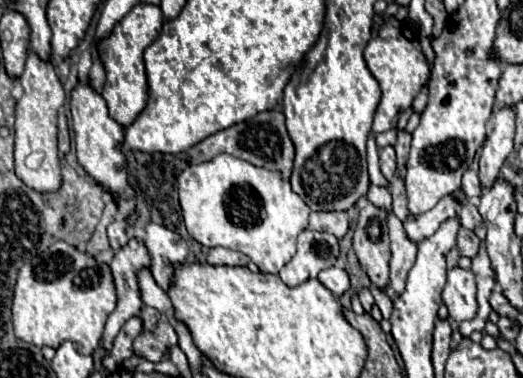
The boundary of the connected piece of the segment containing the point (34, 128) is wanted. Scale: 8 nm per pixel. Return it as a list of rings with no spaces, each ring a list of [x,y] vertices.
[[[34,50],[28,52],[26,68],[20,78],[24,86],[24,96],[16,102],[16,174],[22,182],[38,192],[56,190],[62,182],[60,178],[60,156],[56,148],[56,114],[64,104],[64,88],[56,76],[54,64],[50,60],[42,60]]]

